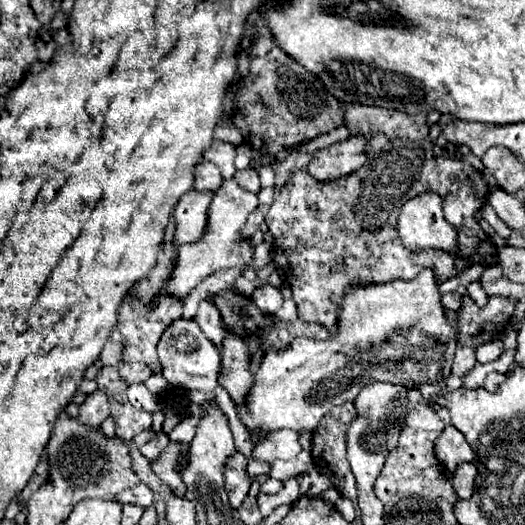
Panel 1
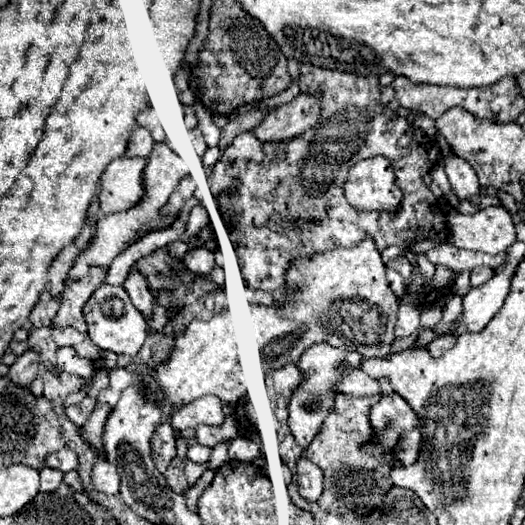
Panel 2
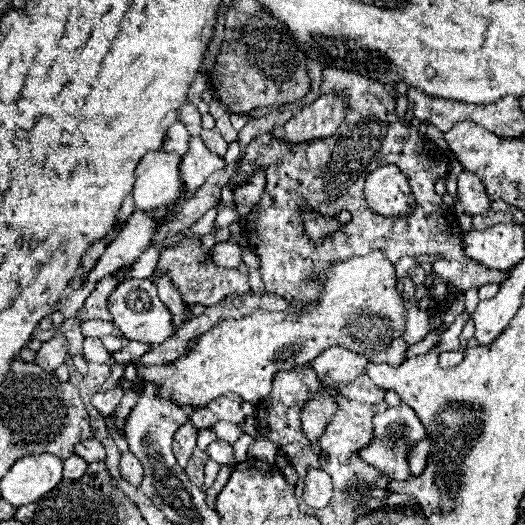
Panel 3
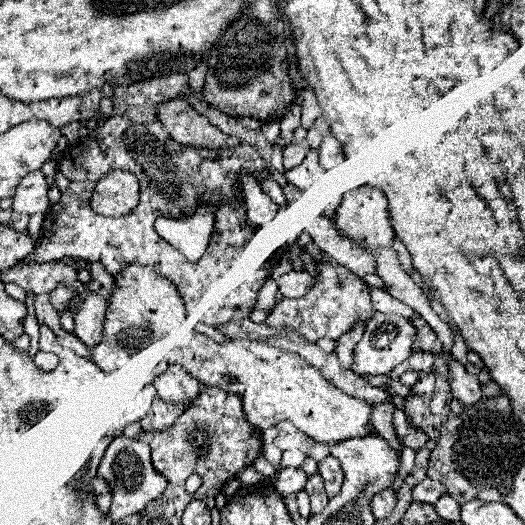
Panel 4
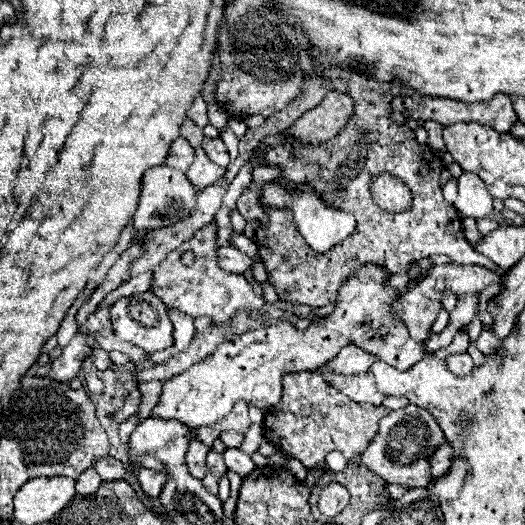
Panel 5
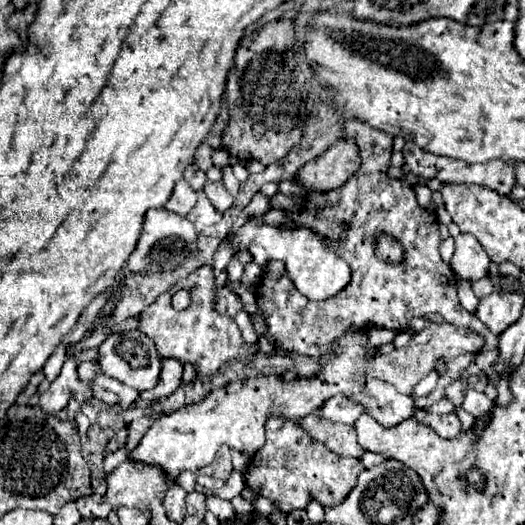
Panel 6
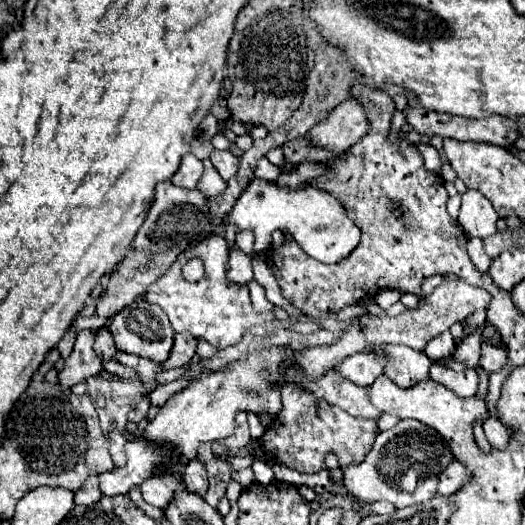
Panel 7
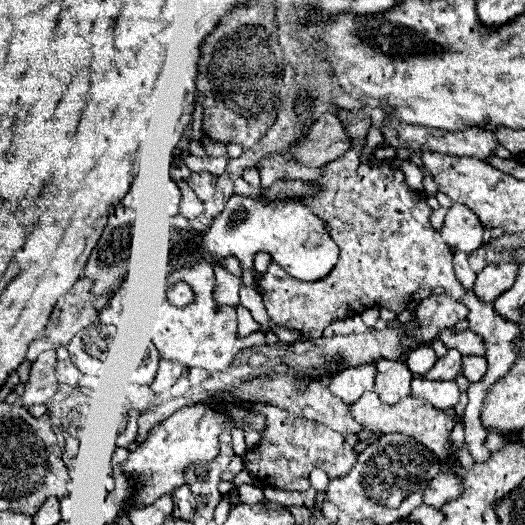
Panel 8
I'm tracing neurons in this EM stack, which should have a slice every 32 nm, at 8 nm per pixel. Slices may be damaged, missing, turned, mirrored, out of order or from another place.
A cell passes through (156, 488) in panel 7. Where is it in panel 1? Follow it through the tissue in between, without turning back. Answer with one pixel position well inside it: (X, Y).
(181, 514)

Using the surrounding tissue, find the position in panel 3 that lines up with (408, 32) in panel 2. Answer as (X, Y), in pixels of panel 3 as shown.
(422, 44)

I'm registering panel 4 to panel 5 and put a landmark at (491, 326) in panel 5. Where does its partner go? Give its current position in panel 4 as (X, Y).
(17, 327)

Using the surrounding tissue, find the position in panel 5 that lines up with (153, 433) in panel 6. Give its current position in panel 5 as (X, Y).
(169, 393)

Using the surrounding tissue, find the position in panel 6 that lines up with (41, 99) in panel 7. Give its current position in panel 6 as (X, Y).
(39, 121)

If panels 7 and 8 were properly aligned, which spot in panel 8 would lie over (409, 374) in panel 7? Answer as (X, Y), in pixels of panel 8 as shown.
(393, 389)

